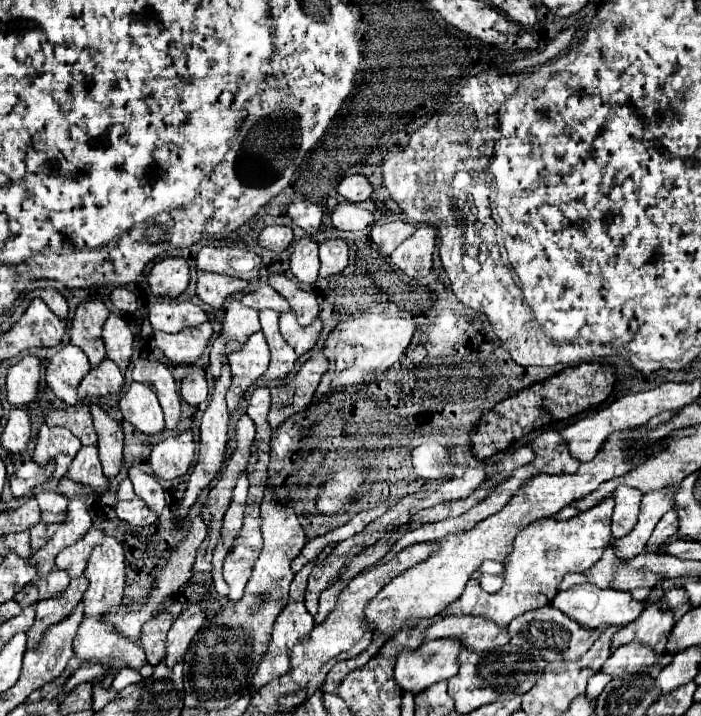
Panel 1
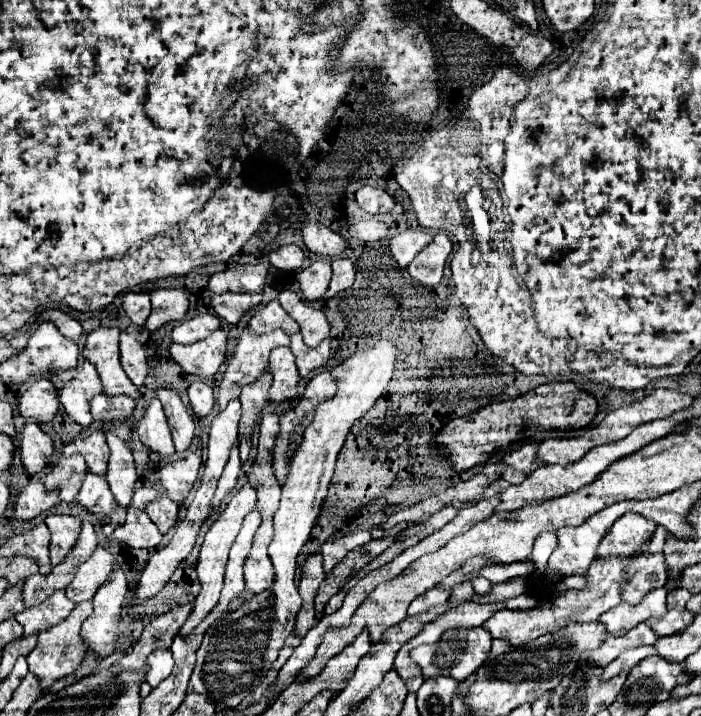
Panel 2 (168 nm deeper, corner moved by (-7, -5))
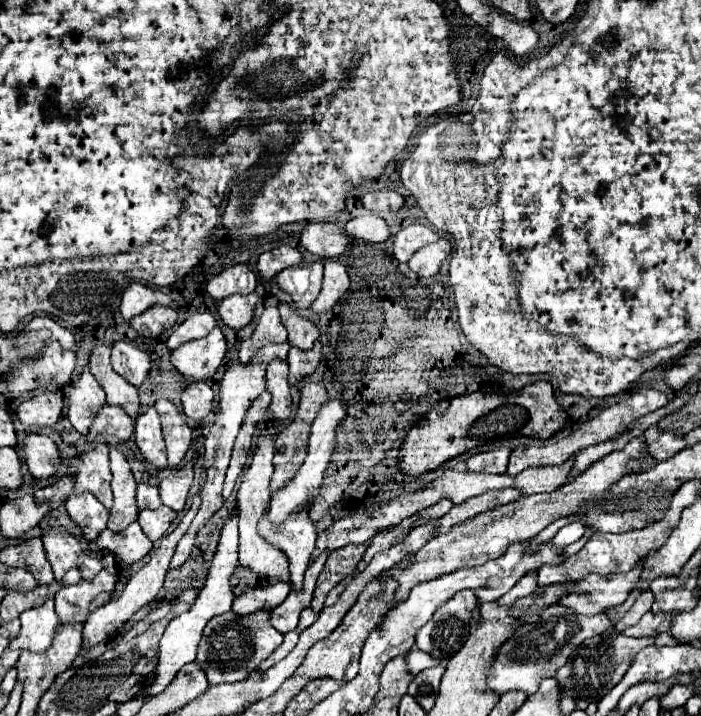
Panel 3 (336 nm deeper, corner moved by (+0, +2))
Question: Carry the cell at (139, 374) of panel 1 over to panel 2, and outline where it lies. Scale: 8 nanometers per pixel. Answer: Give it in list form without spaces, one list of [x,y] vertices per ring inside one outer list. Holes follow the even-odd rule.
[[[159,388],[157,390],[157,398],[161,400],[165,416],[167,416],[167,422],[171,426],[175,450],[177,452],[187,450],[191,446],[191,440],[193,440],[193,434],[195,434],[195,424],[193,424],[191,414],[187,412],[185,404],[181,402],[181,398],[177,396],[175,390]]]

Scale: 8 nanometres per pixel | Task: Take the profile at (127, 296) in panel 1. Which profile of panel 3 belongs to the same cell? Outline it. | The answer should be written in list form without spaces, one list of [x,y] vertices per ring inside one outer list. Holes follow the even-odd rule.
[[[132,283],[130,287],[126,287],[124,295],[122,295],[122,303],[120,303],[120,313],[126,321],[130,321],[132,317],[140,315],[142,311],[146,311],[152,305],[174,305],[176,303],[170,299],[170,295],[164,295],[158,289],[152,289],[148,285],[142,283]]]

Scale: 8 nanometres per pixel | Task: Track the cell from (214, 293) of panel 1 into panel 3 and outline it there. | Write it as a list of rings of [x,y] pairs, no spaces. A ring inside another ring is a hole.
[[[230,295],[224,301],[218,301],[218,313],[224,325],[232,329],[242,329],[252,321],[254,307],[258,303],[258,295]]]

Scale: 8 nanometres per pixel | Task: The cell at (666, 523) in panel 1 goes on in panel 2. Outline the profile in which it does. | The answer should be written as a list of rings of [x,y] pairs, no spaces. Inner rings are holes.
[[[659,526],[653,540],[647,546],[647,552],[643,550],[631,562],[631,568],[627,568],[627,588],[623,588],[623,602],[639,604],[639,600],[649,590],[661,588],[665,584],[667,580],[665,556],[663,556],[665,536],[667,536],[667,530]]]

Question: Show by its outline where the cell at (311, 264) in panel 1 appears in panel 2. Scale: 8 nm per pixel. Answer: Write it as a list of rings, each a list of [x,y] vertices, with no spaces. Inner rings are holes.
[[[327,258],[315,260],[309,268],[301,270],[297,276],[301,292],[303,292],[305,300],[309,300],[309,302],[323,298],[323,294],[329,288],[329,280],[331,280],[331,264]]]

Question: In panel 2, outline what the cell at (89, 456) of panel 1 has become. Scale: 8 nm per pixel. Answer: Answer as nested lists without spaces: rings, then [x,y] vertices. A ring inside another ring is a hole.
[[[87,472],[85,482],[83,482],[83,486],[81,486],[75,502],[79,506],[83,506],[85,510],[89,510],[91,514],[95,514],[97,520],[101,520],[103,534],[107,538],[125,520],[125,512],[127,510],[123,510],[121,506],[115,504],[113,494],[109,490],[109,484],[107,484],[107,480],[103,476],[97,476],[97,474]]]

